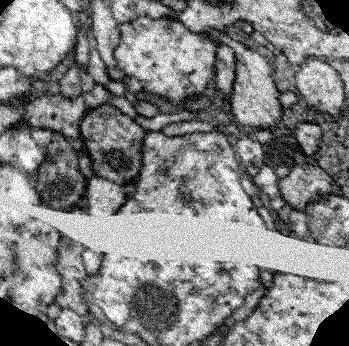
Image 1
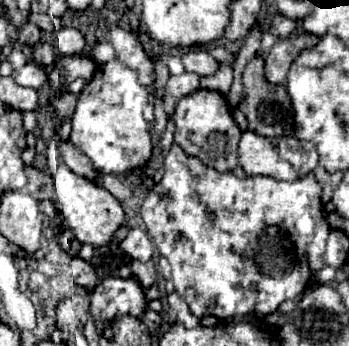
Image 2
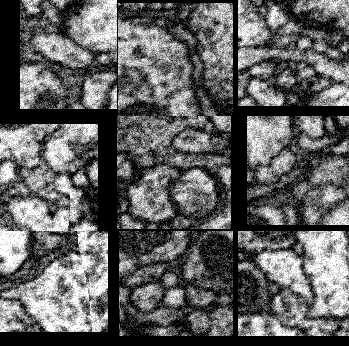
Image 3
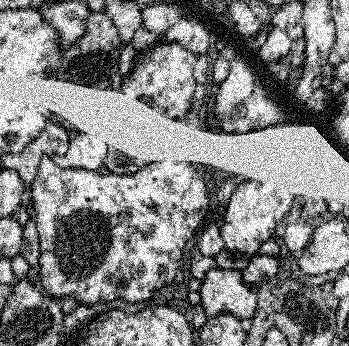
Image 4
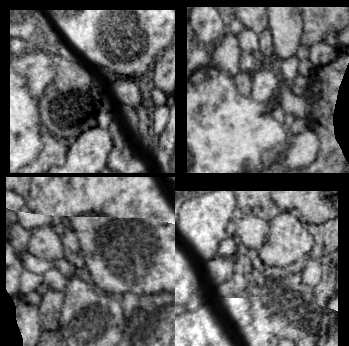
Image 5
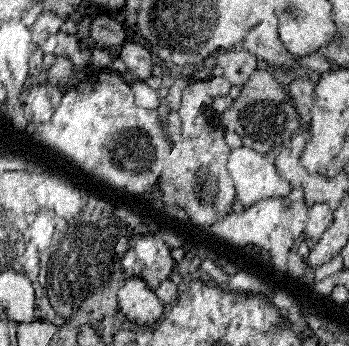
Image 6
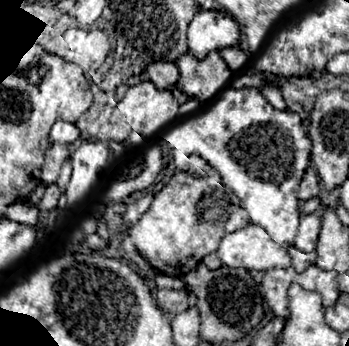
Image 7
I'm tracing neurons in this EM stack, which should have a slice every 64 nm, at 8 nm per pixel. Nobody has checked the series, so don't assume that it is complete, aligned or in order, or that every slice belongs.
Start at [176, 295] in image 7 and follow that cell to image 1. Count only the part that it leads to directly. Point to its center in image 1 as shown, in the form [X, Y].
[71, 84]

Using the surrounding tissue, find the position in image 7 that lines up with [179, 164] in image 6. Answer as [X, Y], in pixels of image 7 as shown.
[171, 212]

